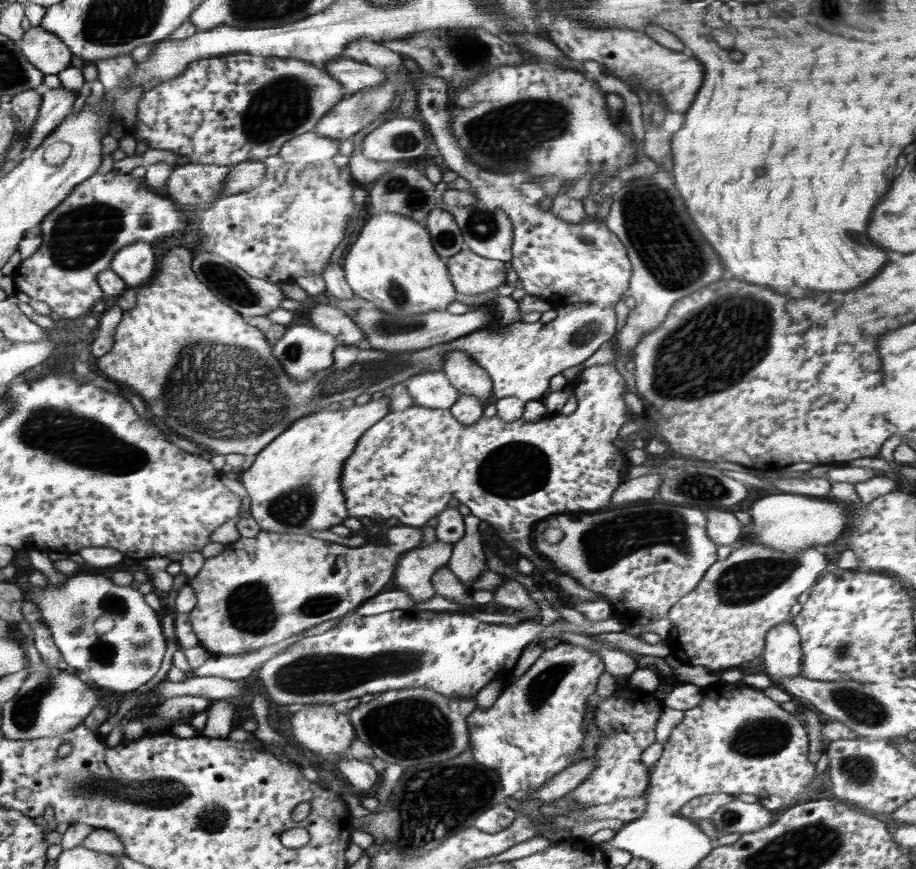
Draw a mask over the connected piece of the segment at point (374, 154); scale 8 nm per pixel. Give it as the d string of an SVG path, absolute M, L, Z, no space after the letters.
M397 116L388 119L382 126L372 130L362 141L362 154L368 160L378 162L394 161L396 163L408 163L411 158L418 158L427 152L426 136L422 130L423 124L411 118Z

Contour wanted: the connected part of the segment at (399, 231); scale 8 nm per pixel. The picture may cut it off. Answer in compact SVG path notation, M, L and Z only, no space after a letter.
M398 213L371 216L343 264L346 283L354 294L397 317L446 310L455 301L457 289L448 275L446 261L432 246L425 222L416 222Z

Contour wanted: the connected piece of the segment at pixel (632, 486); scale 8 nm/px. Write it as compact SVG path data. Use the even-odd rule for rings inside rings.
M656 473L645 474L639 478L632 478L618 486L618 489L612 493L610 497L610 502L614 506L618 504L626 504L626 502L650 502L654 501L656 494L658 494L658 489L660 489L660 484L662 484L662 478Z

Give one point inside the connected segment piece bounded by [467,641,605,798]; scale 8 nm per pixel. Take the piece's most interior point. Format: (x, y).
(533, 731)

